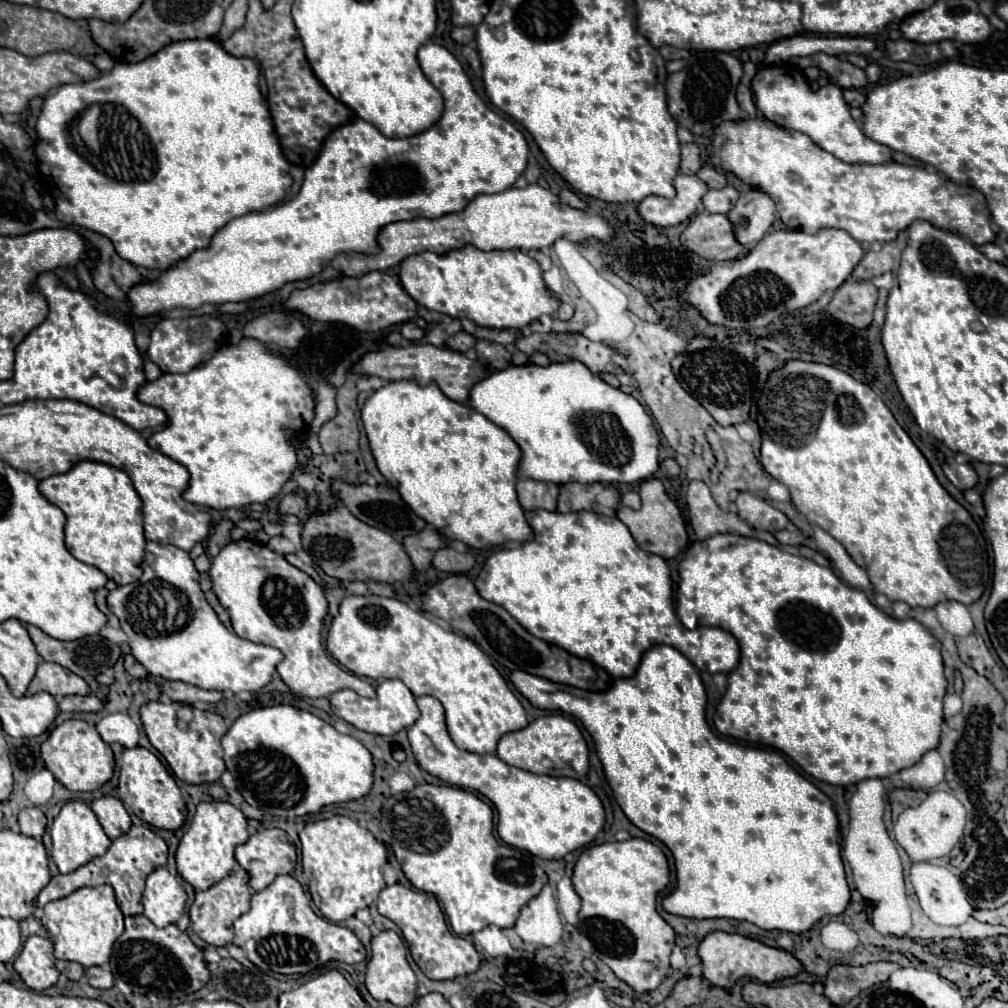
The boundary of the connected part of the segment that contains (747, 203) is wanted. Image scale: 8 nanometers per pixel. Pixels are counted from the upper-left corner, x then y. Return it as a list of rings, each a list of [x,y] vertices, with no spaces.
[[[748,189],[746,193],[742,193],[734,209],[728,213],[736,227],[738,243],[758,243],[772,225],[774,211],[776,207],[768,193],[762,193],[758,189]]]

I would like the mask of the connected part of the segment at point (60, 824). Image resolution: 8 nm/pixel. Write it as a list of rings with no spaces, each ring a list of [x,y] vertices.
[[[68,801],[60,809],[60,813],[54,817],[50,835],[52,835],[52,843],[54,843],[54,847],[52,847],[52,859],[58,865],[60,873],[72,873],[78,867],[82,867],[88,861],[92,861],[94,857],[104,855],[108,851],[110,843],[112,843],[108,839],[108,835],[104,833],[102,825],[98,823],[94,811],[86,803],[82,803],[82,801]]]

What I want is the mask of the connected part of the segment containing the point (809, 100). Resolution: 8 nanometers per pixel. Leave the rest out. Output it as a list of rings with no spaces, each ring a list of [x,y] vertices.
[[[792,65],[778,67],[762,67],[752,79],[752,93],[758,111],[772,123],[806,133],[814,143],[818,143],[824,151],[836,155],[846,163],[890,163],[892,149],[868,139],[864,131],[856,125],[850,115],[850,107],[842,97],[842,89],[836,85],[820,87],[812,91],[800,69],[794,71]]]

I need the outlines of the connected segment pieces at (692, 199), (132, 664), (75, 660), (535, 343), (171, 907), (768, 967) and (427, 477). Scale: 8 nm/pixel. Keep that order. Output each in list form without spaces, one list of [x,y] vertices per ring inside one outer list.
[[[678,173],[674,177],[674,189],[676,189],[674,199],[648,195],[638,207],[640,215],[648,223],[654,223],[660,227],[670,227],[670,225],[688,221],[696,213],[704,193],[708,191],[708,185],[696,175]]]
[[[126,655],[124,665],[126,665],[126,671],[128,671],[132,677],[136,677],[136,679],[144,679],[144,677],[148,677],[146,667],[144,667],[144,665],[140,665],[132,655]]]
[[[28,625],[28,633],[32,635],[36,651],[42,655],[42,659],[58,663],[84,679],[100,675],[102,671],[114,667],[120,659],[120,647],[100,635],[64,643],[46,635],[34,625]]]
[[[532,333],[530,337],[522,337],[520,341],[518,341],[518,349],[520,351],[524,351],[528,357],[532,357],[534,353],[546,353],[548,355],[548,359],[550,359],[550,363],[564,363],[564,361],[574,361],[574,359],[578,359],[578,361],[582,361],[592,373],[596,373],[596,375],[600,375],[600,373],[604,373],[604,371],[608,371],[608,373],[620,373],[622,369],[612,361],[612,357],[618,353],[618,355],[622,355],[618,349],[612,349],[612,347],[608,347],[608,345],[604,345],[604,343],[594,343],[594,341],[590,341],[590,339],[586,339],[584,335],[556,335],[556,333],[544,333],[544,335],[540,335],[540,333]]]
[[[166,867],[154,869],[148,875],[142,893],[144,915],[156,927],[166,927],[182,917],[184,905],[186,905],[186,891],[180,885],[180,881],[172,877]]]
[[[714,931],[708,933],[700,947],[698,947],[698,957],[702,961],[702,977],[716,987],[722,989],[732,989],[738,979],[748,977],[758,979],[760,983],[774,983],[782,981],[786,977],[794,977],[802,971],[802,965],[798,959],[794,959],[790,953],[772,949],[760,941],[754,941],[750,937],[742,937],[736,933],[724,933],[724,931]]]
[[[402,379],[390,381],[366,399],[362,407],[362,423],[380,473],[400,491],[402,499],[416,511],[416,515],[438,531],[444,531],[448,539],[462,541],[474,549],[532,539],[532,529],[516,495],[520,447],[482,413],[448,399],[436,383],[426,383],[422,387],[414,379]]]

